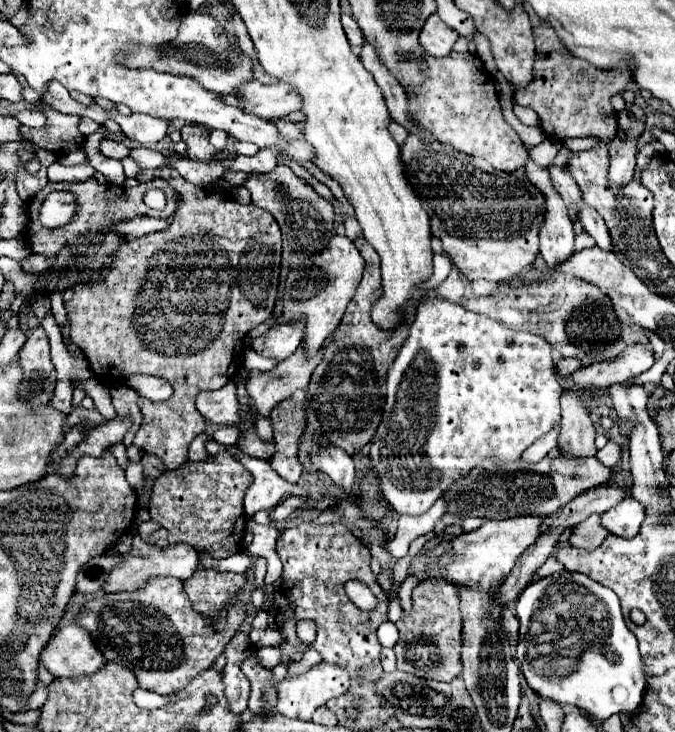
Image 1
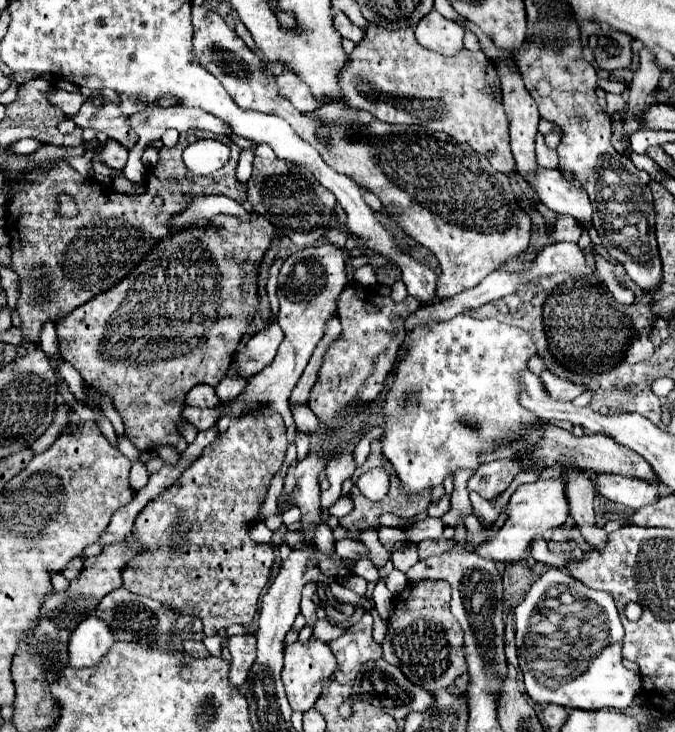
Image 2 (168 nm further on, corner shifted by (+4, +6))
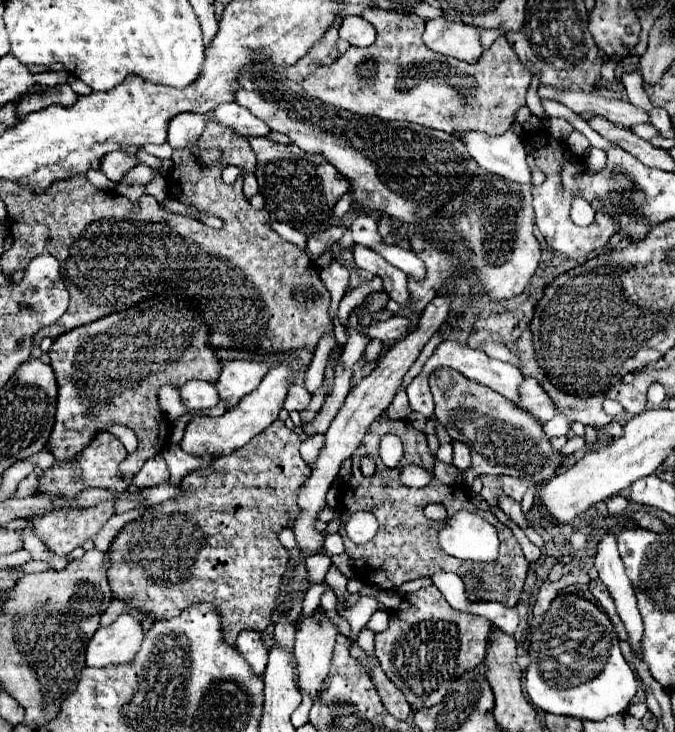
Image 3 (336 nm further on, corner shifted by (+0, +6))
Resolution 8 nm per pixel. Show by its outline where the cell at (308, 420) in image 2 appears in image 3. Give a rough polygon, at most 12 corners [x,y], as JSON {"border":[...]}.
{"border":[[295,383],[289,387],[285,409],[303,411],[311,401],[309,391]]}

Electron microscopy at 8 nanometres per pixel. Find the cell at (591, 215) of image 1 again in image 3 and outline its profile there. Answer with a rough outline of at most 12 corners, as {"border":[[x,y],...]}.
{"border":[[521,125],[461,139],[483,171],[531,183]]}

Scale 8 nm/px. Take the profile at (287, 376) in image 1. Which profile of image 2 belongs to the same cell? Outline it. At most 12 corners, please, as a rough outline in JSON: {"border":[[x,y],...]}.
{"border":[[273,411],[219,435],[139,513],[125,589],[249,625],[275,553],[249,529],[289,445]]}

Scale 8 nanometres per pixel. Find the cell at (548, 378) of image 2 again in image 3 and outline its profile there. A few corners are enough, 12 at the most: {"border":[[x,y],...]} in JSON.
{"border":[[535,377],[521,383],[521,409],[543,423],[559,409]]}

